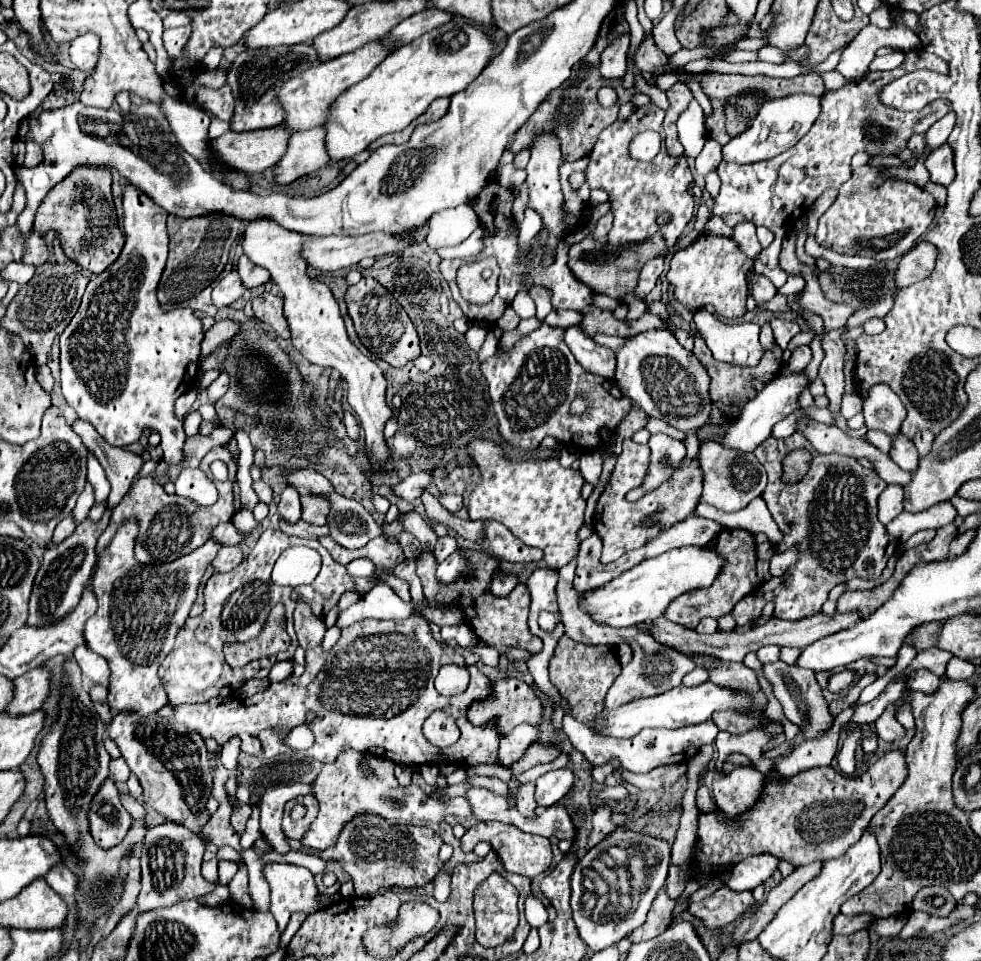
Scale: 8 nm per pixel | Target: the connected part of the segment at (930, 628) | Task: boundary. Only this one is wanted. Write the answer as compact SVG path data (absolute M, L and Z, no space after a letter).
M924 623L916 631L912 631L904 643L910 643L916 649L916 653L920 653L920 651L936 645L936 631L940 631L940 625L926 625Z

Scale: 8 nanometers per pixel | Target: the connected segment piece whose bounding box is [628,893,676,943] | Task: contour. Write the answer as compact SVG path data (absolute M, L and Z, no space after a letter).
M658 893L656 901L648 913L646 923L642 927L638 927L632 935L628 935L628 939L632 939L634 943L640 943L640 941L648 941L648 939L662 935L672 923L674 907L676 907L676 903L666 893Z

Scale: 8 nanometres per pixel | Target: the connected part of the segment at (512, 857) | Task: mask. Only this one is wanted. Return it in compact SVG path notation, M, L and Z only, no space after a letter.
M498 821L476 823L462 837L462 851L470 853L474 850L476 843L480 843L480 841L486 841L494 847L496 855L500 857L505 870L509 873L518 873L518 875L524 875L524 877L536 877L536 875L544 873L552 863L550 841L546 837L540 837L540 835L524 833L514 825L504 825L504 823L498 823Z

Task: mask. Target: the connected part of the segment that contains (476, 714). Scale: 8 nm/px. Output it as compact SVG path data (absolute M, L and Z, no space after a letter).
M498 679L492 683L494 693L492 699L486 701L474 701L468 709L468 721L472 725L484 725L488 721L494 721L500 735L508 735L516 725L520 723L530 723L530 725L538 725L542 719L542 701L538 695L534 695L532 687L528 687L524 681L520 679Z

